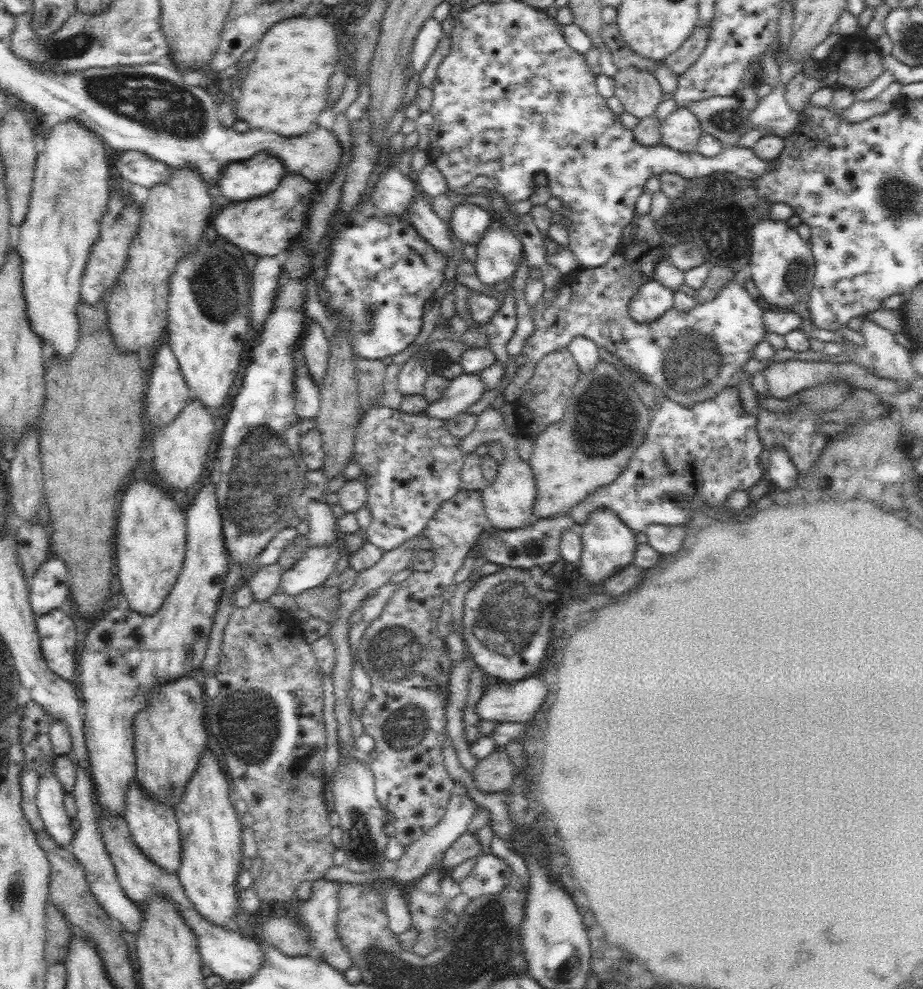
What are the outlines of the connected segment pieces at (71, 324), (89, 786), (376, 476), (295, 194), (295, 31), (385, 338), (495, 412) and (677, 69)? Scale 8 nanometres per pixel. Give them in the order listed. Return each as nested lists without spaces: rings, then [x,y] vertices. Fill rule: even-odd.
[[[76,119],[57,123],[46,137],[45,148],[36,158],[32,192],[26,220],[19,226],[16,251],[22,257],[22,288],[30,327],[43,343],[50,342],[60,360],[76,351],[80,322],[76,306],[81,299],[82,275],[90,256],[90,249],[98,240],[101,220],[107,211],[113,187],[104,141],[90,127]]]
[[[76,762],[76,784],[74,784],[72,794],[76,797],[76,807],[78,807],[76,820],[80,822],[80,830],[75,832],[69,849],[74,854],[74,857],[84,865],[90,889],[96,899],[100,901],[102,907],[108,911],[110,918],[119,920],[128,933],[138,934],[140,923],[142,923],[142,909],[134,901],[130,900],[130,897],[124,893],[118,881],[114,865],[106,851],[100,833],[101,827],[95,820],[97,818],[97,804],[94,796],[92,796],[92,791],[94,791],[93,780],[88,776],[86,770]]]
[[[374,407],[366,410],[357,428],[354,439],[352,461],[362,467],[367,484],[367,506],[371,522],[366,529],[367,541],[385,551],[416,539],[426,528],[438,507],[460,490],[464,455],[459,449],[459,440],[448,432],[448,422],[442,418],[432,418],[425,412],[414,415],[387,407]]]
[[[302,173],[285,174],[276,189],[244,202],[232,202],[214,218],[212,224],[218,234],[240,249],[256,254],[256,257],[276,256],[301,236],[317,197],[320,197],[320,187],[316,183],[306,179]]]
[[[324,14],[305,18],[304,15],[288,18],[271,26],[258,42],[256,58],[248,68],[248,78],[240,91],[240,98],[233,102],[238,120],[246,120],[250,128],[266,128],[282,137],[296,137],[307,132],[308,126],[317,122],[320,112],[325,110],[328,94],[328,80],[343,59],[343,51],[332,24],[324,20]]]
[[[376,215],[360,226],[344,221],[330,236],[330,257],[323,286],[328,291],[326,308],[332,322],[338,325],[336,314],[344,316],[349,344],[359,359],[382,360],[403,352],[417,338],[422,328],[424,308],[434,292],[445,282],[446,257],[436,250],[407,220],[394,215]]]
[[[486,408],[478,415],[474,430],[494,430],[494,438],[502,443],[504,458],[499,462],[498,475],[492,483],[484,485],[481,489],[484,510],[489,518],[489,527],[500,530],[514,530],[526,528],[539,520],[539,516],[534,514],[534,503],[538,488],[536,488],[535,477],[529,463],[522,460],[518,453],[517,434],[513,434],[508,429],[504,416],[499,409]]]
[[[698,18],[692,34],[680,45],[678,50],[668,55],[662,64],[676,75],[684,74],[704,52],[706,44],[708,44],[708,36],[710,36],[710,26],[712,26],[712,22],[704,25],[704,21]]]

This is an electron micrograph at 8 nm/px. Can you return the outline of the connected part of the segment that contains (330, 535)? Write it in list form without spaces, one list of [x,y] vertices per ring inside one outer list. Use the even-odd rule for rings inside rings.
[[[312,500],[306,507],[309,533],[306,535],[311,546],[330,546],[336,542],[337,518],[332,514],[331,506],[321,500]]]

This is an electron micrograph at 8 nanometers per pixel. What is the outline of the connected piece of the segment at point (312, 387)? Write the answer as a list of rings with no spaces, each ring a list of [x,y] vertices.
[[[309,372],[294,378],[295,414],[299,419],[314,421],[321,404],[320,387]]]

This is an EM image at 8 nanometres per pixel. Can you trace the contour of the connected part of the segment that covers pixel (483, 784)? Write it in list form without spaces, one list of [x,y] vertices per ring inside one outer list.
[[[498,748],[490,753],[486,758],[478,761],[475,774],[475,784],[478,790],[485,793],[497,793],[506,790],[513,782],[514,776],[517,773],[516,767],[513,764],[512,756],[506,752],[506,748]]]

